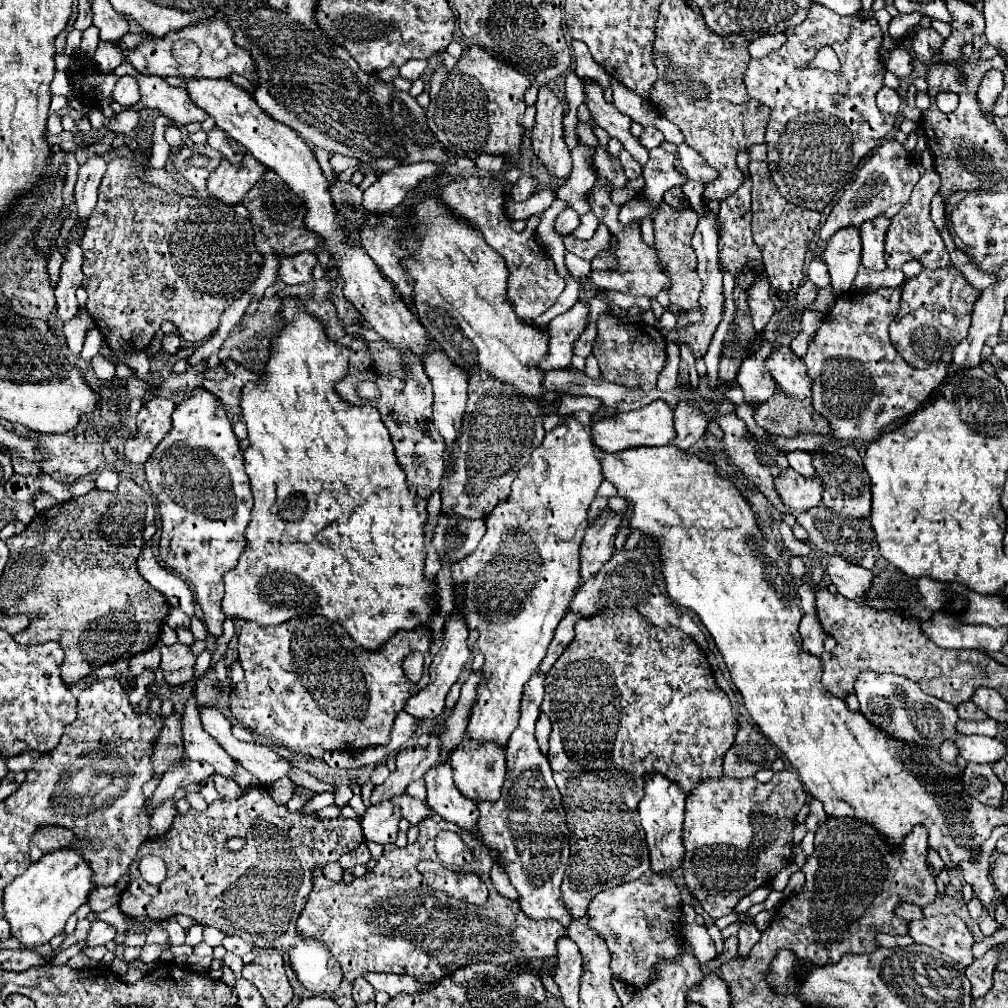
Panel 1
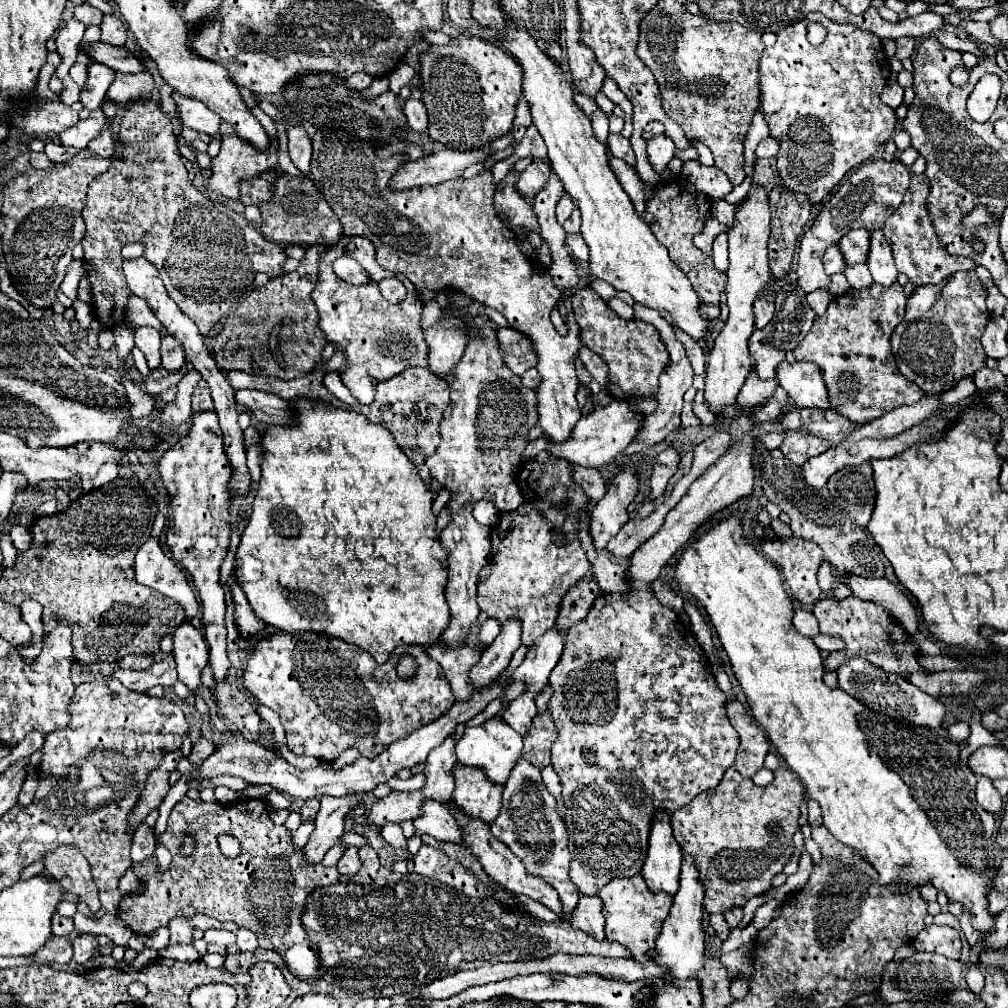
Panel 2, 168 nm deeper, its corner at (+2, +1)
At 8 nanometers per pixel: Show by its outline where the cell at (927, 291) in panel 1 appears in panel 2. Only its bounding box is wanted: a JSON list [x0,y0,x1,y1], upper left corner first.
[890,271,988,393]

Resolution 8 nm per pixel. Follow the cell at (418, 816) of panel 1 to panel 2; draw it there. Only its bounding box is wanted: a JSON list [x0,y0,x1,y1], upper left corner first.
[412,799,462,843]

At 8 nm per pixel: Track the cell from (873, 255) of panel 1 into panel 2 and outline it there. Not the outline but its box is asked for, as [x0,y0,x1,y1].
[868,229,896,287]

